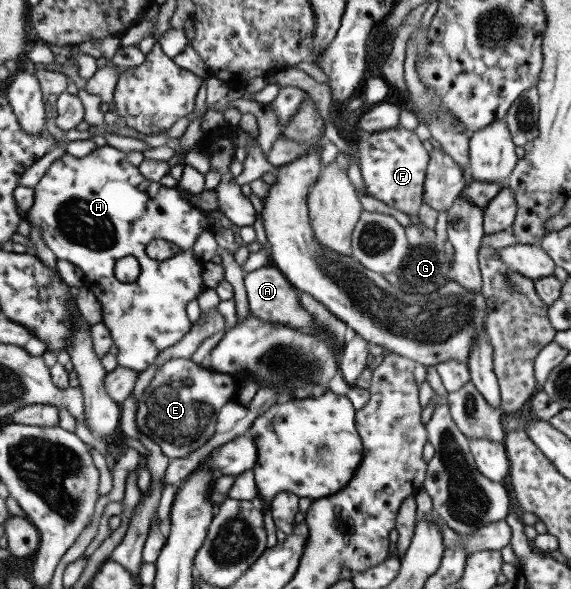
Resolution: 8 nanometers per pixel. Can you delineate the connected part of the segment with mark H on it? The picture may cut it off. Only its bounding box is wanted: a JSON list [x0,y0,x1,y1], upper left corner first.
[24,145,210,372]

